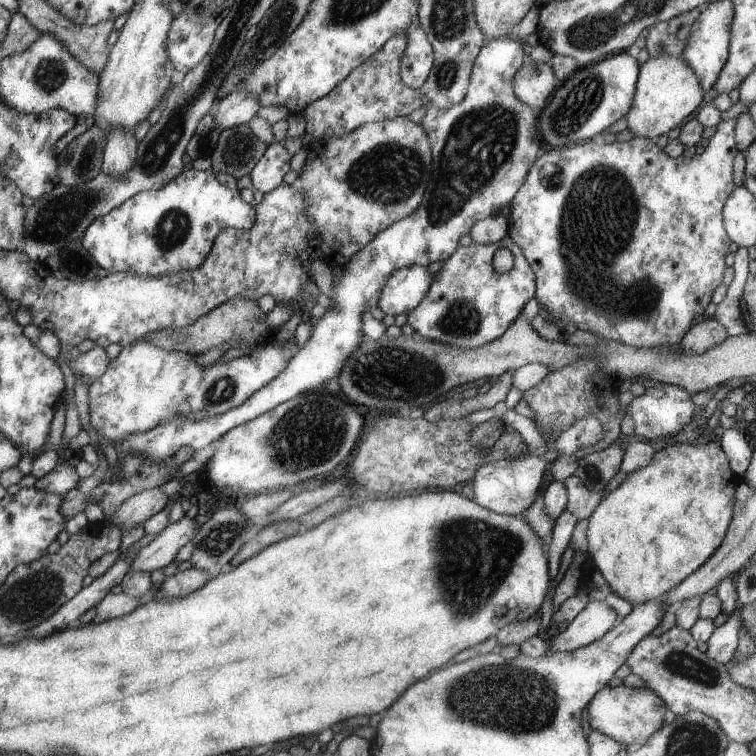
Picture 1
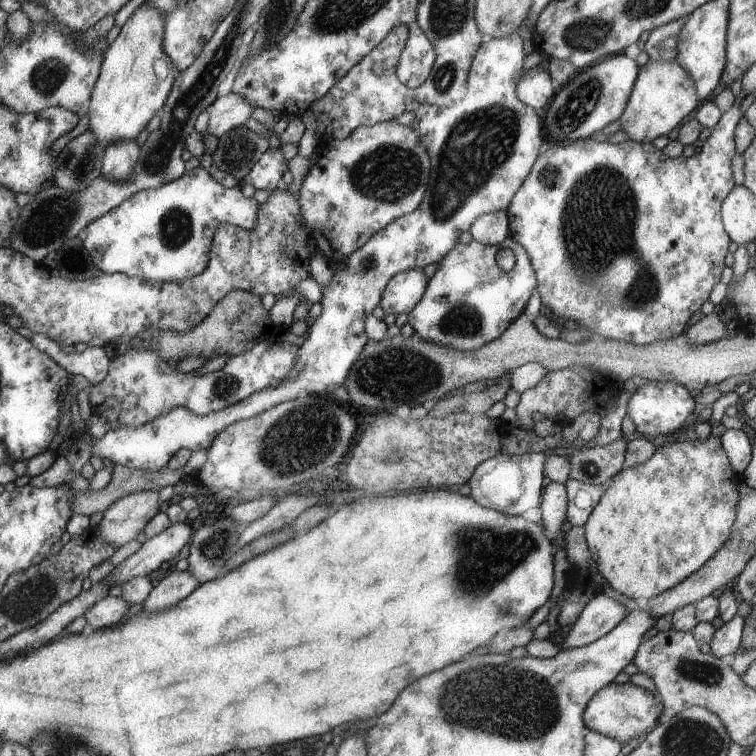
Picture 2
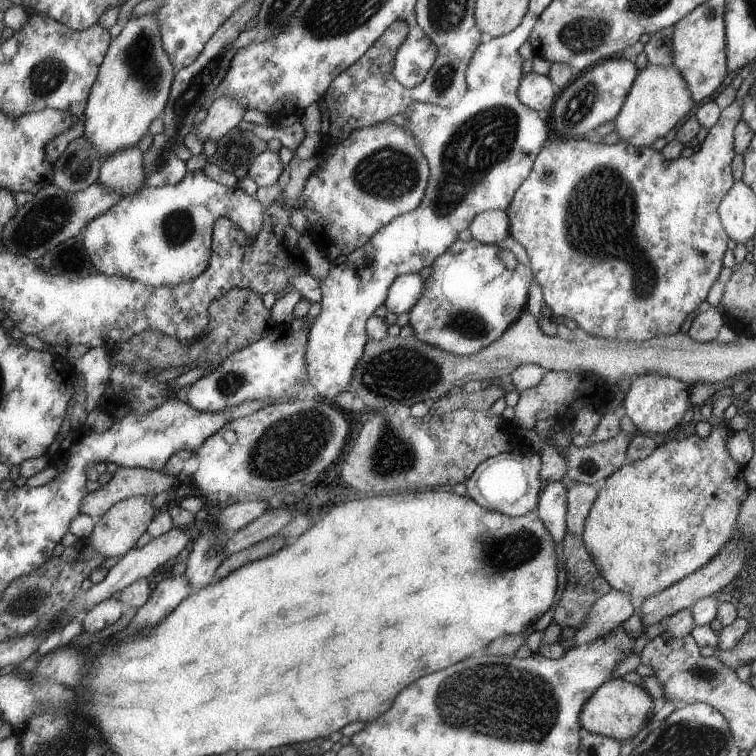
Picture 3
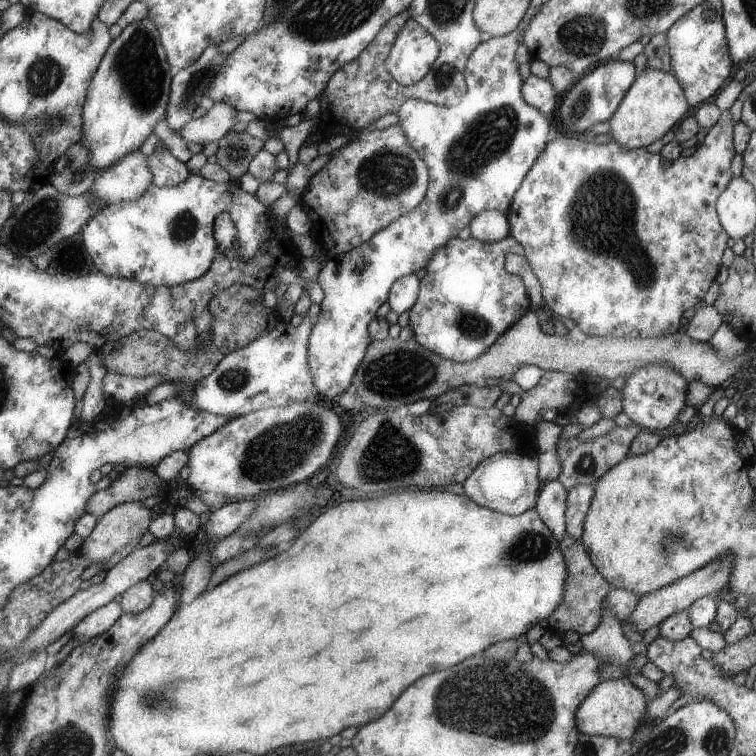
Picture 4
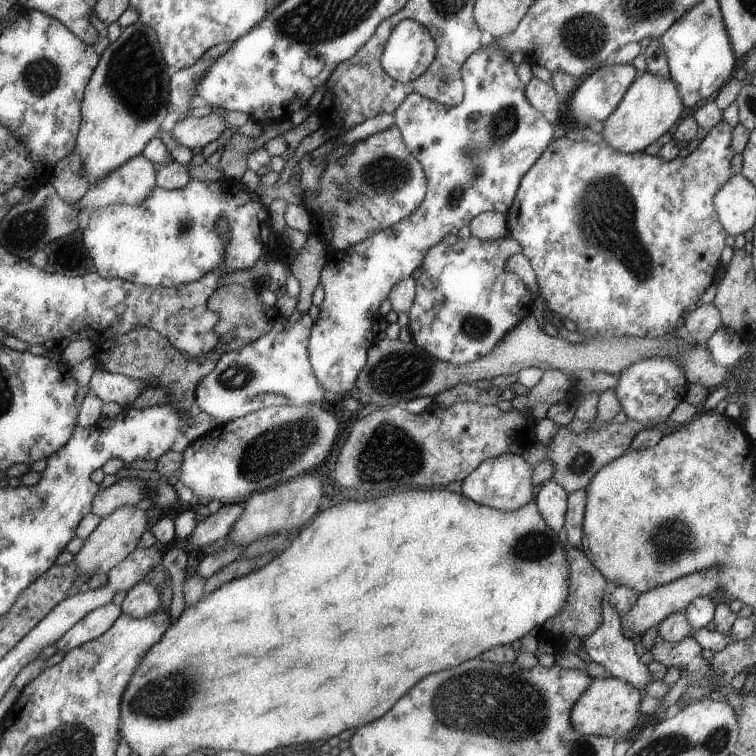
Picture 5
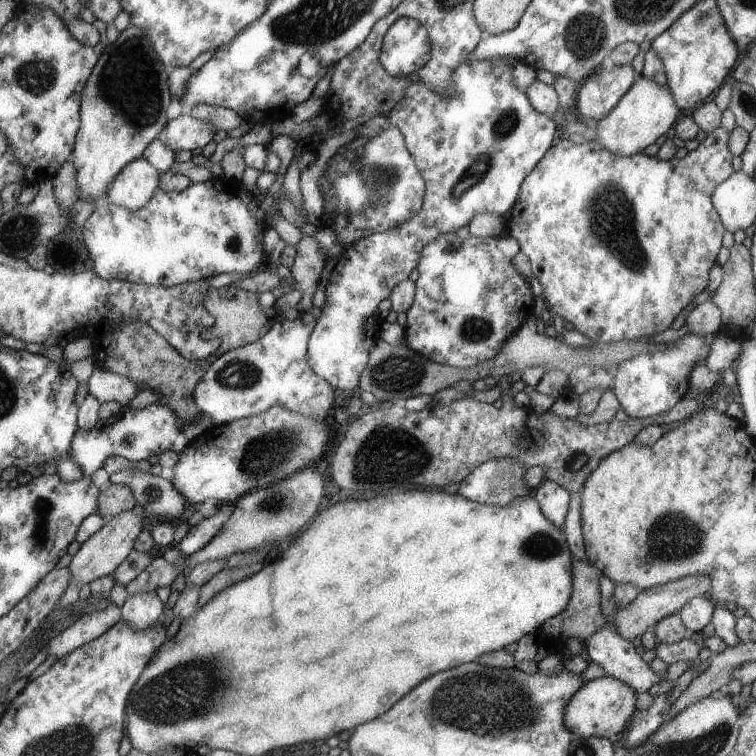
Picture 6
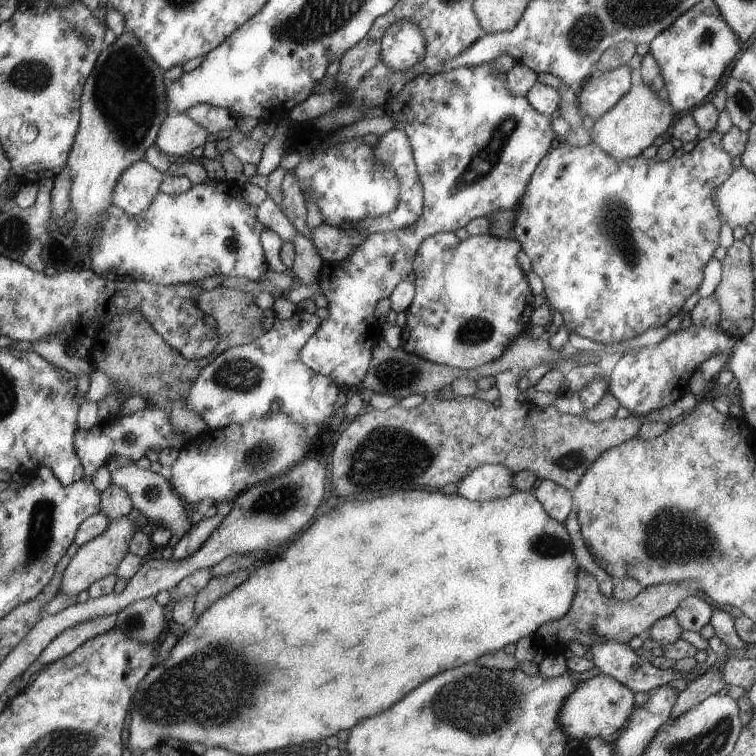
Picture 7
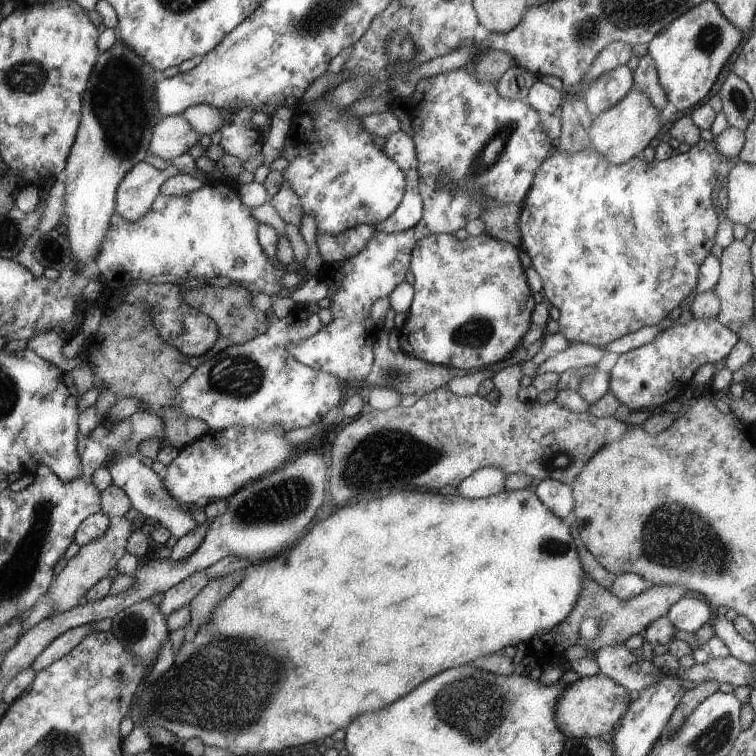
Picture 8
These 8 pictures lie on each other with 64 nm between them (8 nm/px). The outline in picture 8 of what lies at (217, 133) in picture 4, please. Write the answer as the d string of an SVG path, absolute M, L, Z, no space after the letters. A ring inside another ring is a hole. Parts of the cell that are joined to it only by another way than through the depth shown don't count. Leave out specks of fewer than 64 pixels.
M184 114L164 116L155 124L152 132L151 151L170 162L171 159L188 154L190 148L200 142L202 134L196 132Z

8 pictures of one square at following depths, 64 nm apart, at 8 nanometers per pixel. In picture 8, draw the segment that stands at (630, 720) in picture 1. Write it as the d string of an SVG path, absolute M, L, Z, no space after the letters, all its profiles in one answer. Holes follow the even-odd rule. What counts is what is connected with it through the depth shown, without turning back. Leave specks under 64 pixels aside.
M605 674L581 677L576 682L566 684L563 698L556 707L556 722L568 739L600 737L602 732L614 732L623 722L624 715L632 702L628 692L618 686L618 682Z

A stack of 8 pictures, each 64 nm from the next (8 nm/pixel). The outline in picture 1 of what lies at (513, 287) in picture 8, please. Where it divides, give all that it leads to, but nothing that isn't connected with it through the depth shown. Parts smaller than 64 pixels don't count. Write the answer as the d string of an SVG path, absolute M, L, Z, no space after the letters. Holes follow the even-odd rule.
M506 235L500 242L490 245L479 245L472 242L469 246L458 246L458 250L438 272L433 275L433 281L424 296L424 300L407 314L407 323L423 337L430 338L458 346L458 348L476 348L493 340L499 339L511 327L511 324L519 318L526 303L535 297L538 281L530 261L524 256L523 249ZM506 247L513 257L513 266L504 273L496 272L492 266L494 253L500 248Z

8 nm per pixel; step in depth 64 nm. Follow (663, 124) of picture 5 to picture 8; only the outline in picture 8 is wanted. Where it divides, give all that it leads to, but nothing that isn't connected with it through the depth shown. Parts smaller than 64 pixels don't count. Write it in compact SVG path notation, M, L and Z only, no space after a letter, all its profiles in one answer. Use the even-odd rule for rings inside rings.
M633 87L618 104L592 118L592 124L588 129L590 145L612 164L624 164L630 158L638 158L636 154L642 152L662 128L658 110L660 110L659 106L646 92Z

